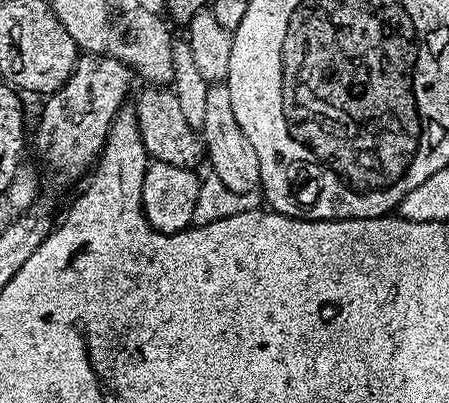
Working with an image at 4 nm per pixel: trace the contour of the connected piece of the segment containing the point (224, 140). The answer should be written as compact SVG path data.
M215 82L209 87L201 135L206 163L211 163L210 171L217 178L221 178L221 182L225 182L229 190L245 194L260 187L261 162L257 162L257 150L253 150L253 142L245 138L241 125L237 123L237 114L233 114L233 98L229 98L226 83Z

